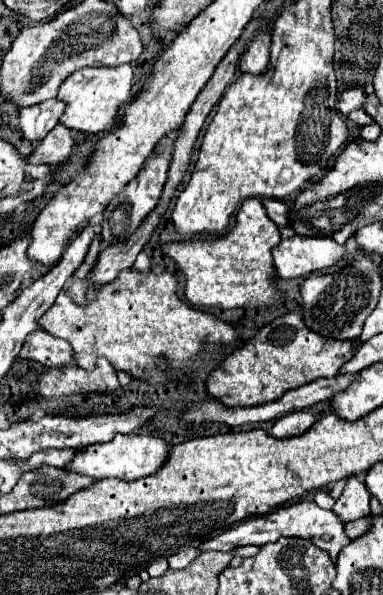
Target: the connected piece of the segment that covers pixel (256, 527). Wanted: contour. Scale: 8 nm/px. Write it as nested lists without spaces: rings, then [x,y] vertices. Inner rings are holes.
[[[300,501],[300,503],[288,505],[288,507],[280,507],[274,513],[266,513],[266,515],[254,517],[254,519],[246,519],[238,527],[234,527],[230,531],[226,531],[226,533],[222,533],[222,535],[218,535],[218,537],[208,539],[206,543],[202,543],[202,549],[206,549],[206,551],[208,549],[230,551],[236,545],[258,545],[260,547],[264,543],[274,543],[280,537],[302,537],[302,539],[308,539],[316,547],[326,549],[332,561],[336,561],[340,549],[346,547],[352,541],[346,535],[346,531],[344,531],[344,523],[340,521],[340,517],[334,511],[320,509],[314,501]]]

